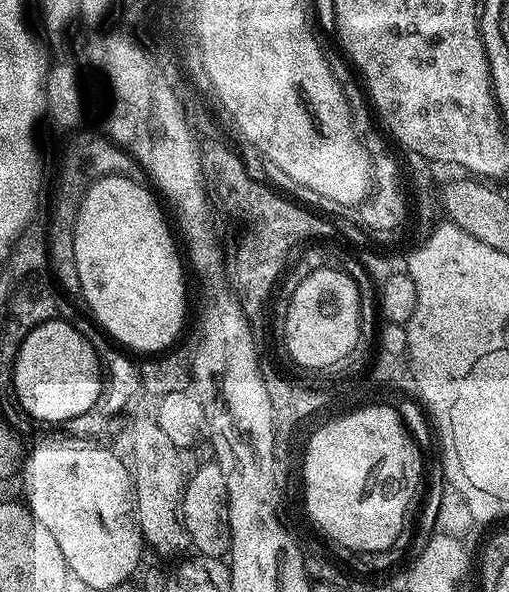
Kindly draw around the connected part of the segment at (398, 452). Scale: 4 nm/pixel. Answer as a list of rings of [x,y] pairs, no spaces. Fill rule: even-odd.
[[[368,409],[362,413],[356,413],[354,417],[343,417],[341,421],[336,421],[336,425],[327,425],[325,429],[320,429],[320,433],[316,433],[316,441],[311,441],[310,447],[308,449],[308,506],[310,507],[310,519],[315,519],[318,523],[318,527],[324,528],[326,530],[326,535],[330,535],[330,539],[334,544],[338,544],[341,546],[343,550],[351,550],[353,554],[360,554],[362,552],[378,552],[383,549],[391,549],[393,546],[397,544],[395,542],[400,537],[400,532],[404,529],[404,520],[408,517],[408,508],[412,505],[412,500],[416,497],[416,488],[420,485],[420,472],[425,472],[426,465],[423,465],[420,462],[420,449],[418,446],[412,442],[412,437],[408,434],[409,426],[406,424],[406,421],[396,421],[396,414],[401,410],[398,409],[394,413],[388,413],[388,409]]]

